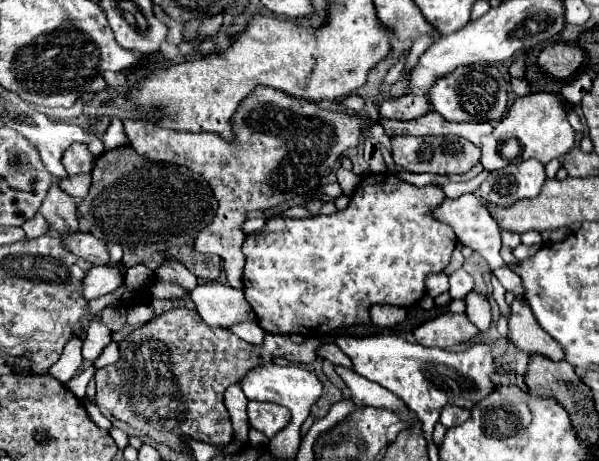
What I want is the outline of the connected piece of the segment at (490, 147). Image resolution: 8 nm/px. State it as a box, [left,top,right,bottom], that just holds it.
[482,92,576,170]

